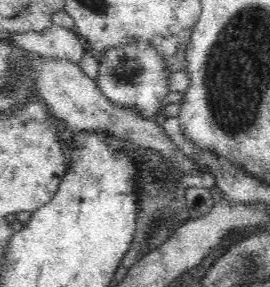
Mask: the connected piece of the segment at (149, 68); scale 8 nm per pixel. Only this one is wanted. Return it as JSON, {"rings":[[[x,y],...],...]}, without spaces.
{"rings":[[[133,40],[114,46],[103,55],[96,55],[98,62],[98,77],[95,85],[101,89],[107,99],[135,109],[143,119],[159,120],[163,117],[163,110],[167,106],[165,96],[169,92],[167,77],[171,60],[165,61],[159,51],[153,49],[144,40]]]}

